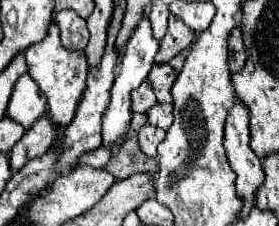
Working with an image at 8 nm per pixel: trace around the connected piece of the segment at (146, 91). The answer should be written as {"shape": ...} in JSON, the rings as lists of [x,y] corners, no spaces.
{"shape":[[[145,81],[141,87],[137,87],[137,89],[131,93],[131,101],[133,101],[131,109],[133,109],[135,113],[147,113],[147,111],[157,103],[155,93],[153,93],[153,87],[149,85],[149,81]]]}

